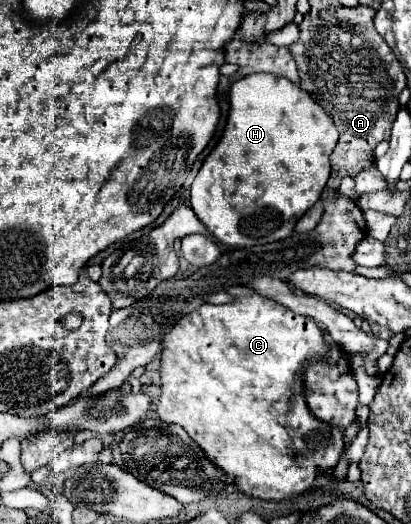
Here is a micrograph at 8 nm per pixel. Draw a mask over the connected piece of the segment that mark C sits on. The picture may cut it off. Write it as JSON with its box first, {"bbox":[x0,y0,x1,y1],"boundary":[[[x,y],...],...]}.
{"bbox":[155,294,343,500],"boundary":[[[259,294],[253,296],[237,296],[227,304],[215,306],[215,304],[203,304],[197,310],[185,314],[175,326],[173,330],[163,338],[163,350],[161,350],[161,364],[159,364],[159,376],[161,376],[161,394],[155,402],[157,406],[157,414],[161,420],[165,422],[173,422],[179,424],[187,430],[187,434],[203,448],[203,452],[211,458],[211,462],[217,462],[217,466],[221,466],[227,474],[233,474],[237,478],[237,488],[243,494],[249,494],[253,498],[261,498],[261,500],[285,500],[291,496],[299,496],[299,494],[307,494],[311,484],[317,478],[317,470],[325,470],[331,472],[335,468],[335,464],[339,462],[341,454],[343,454],[343,432],[339,428],[327,426],[325,422],[319,422],[309,410],[307,404],[303,402],[303,388],[297,380],[297,370],[301,370],[309,360],[315,360],[319,356],[327,354],[327,342],[323,338],[323,332],[317,328],[317,324],[307,318],[307,316],[299,316],[293,314],[291,310],[287,310],[285,306],[279,306],[277,302],[271,302]]]}

